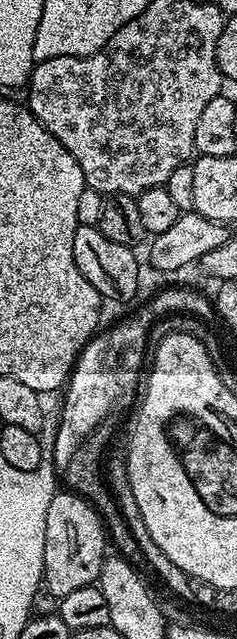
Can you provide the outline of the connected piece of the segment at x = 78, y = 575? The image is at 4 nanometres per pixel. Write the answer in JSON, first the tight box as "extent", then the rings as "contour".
{"extent":[42,492,110,600],"contour":[[[57,492],[50,500],[50,512],[46,512],[46,552],[44,553],[44,577],[42,586],[56,600],[70,596],[77,588],[93,585],[100,577],[109,549],[110,539],[104,529],[100,514],[84,498],[75,492]]]}

